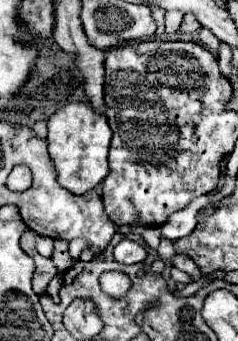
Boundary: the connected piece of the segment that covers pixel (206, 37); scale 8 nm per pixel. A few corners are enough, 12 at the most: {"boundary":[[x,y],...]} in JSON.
{"boundary":[[205,26],[199,28],[199,38],[205,46],[217,52],[219,40]]}

